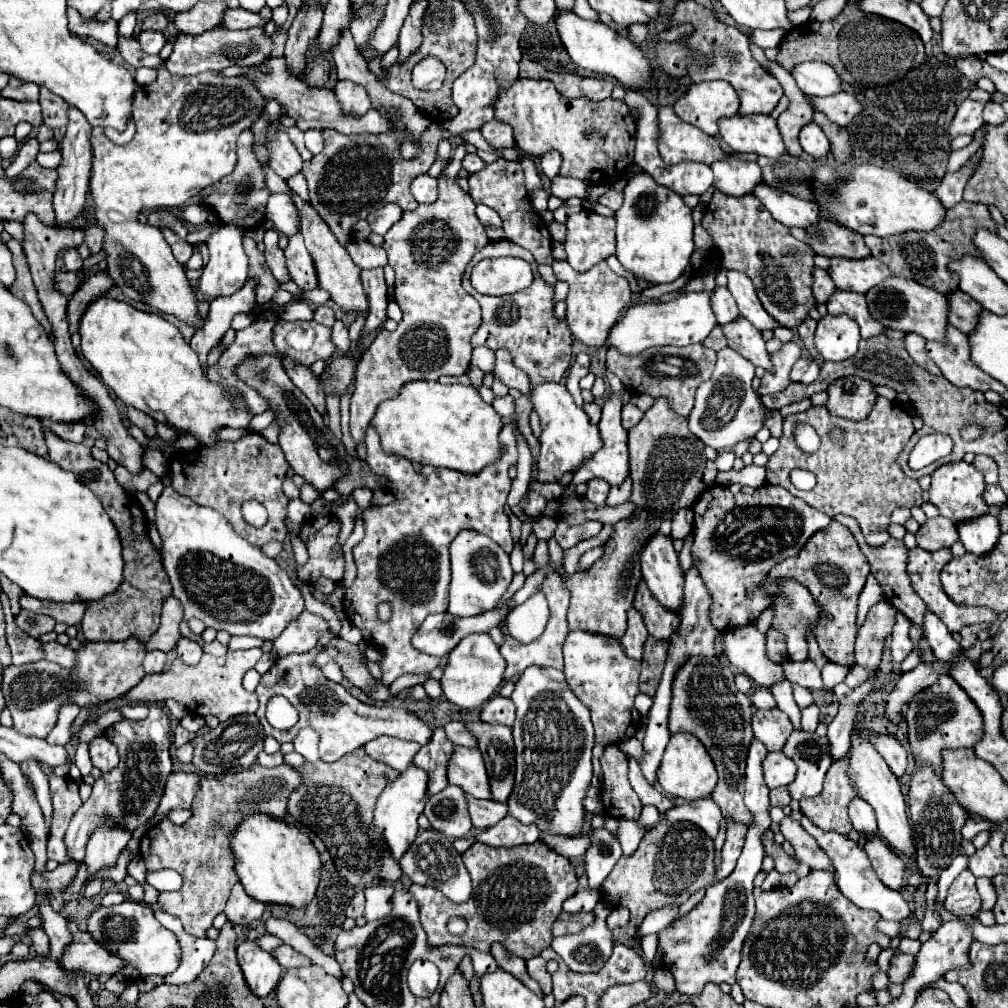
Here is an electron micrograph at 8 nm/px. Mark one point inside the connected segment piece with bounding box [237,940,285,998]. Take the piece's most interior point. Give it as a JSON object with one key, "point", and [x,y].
{"point":[260,969]}

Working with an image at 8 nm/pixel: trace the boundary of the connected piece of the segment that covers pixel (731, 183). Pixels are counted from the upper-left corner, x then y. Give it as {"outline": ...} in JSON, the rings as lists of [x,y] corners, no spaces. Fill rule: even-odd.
{"outline":[[[735,156],[719,160],[711,166],[715,174],[715,188],[731,194],[731,196],[745,196],[753,194],[755,184],[763,182],[761,168],[757,162],[743,162]]]}

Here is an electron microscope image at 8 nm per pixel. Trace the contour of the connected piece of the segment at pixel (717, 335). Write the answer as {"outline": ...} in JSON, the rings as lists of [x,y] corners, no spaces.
{"outline":[[[715,326],[713,332],[709,334],[709,338],[707,338],[703,344],[705,344],[705,348],[713,348],[715,352],[723,350],[723,348],[727,346],[727,342],[725,342],[725,334],[723,334],[723,328],[721,328],[721,326]]]}

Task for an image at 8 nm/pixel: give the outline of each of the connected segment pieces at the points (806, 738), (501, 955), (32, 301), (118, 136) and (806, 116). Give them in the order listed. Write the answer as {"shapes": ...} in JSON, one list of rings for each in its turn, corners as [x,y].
{"shapes":[[[[795,730],[783,746],[783,754],[797,766],[797,778],[787,786],[791,798],[801,800],[817,796],[823,790],[825,772],[833,762],[829,756],[827,738],[819,738],[817,734],[809,734],[805,730]]],[[[493,944],[493,946],[491,946],[491,954],[493,954],[493,958],[495,958],[495,962],[497,962],[497,966],[499,966],[501,970],[513,974],[517,980],[521,980],[521,982],[523,982],[529,990],[533,990],[537,996],[543,996],[539,984],[529,978],[527,968],[525,968],[525,960],[517,958],[515,954],[509,954],[501,944]]],[[[9,240],[9,242],[7,242],[7,248],[13,252],[13,264],[15,264],[15,270],[17,270],[17,282],[15,282],[13,288],[9,288],[9,290],[11,290],[17,298],[21,298],[25,304],[29,304],[33,316],[35,316],[35,318],[45,326],[45,330],[51,334],[49,320],[45,318],[45,314],[43,314],[43,310],[41,310],[37,292],[35,292],[33,282],[31,282],[31,272],[29,272],[29,264],[27,264],[27,258],[25,258],[25,252],[23,252],[21,242]]],[[[129,120],[129,126],[127,126],[125,132],[119,132],[108,127],[104,129],[104,133],[113,144],[127,144],[127,142],[131,142],[131,138],[135,134],[135,124],[133,124],[133,120]]],[[[751,44],[751,52],[753,52],[753,56],[757,56],[759,64],[769,68],[769,72],[779,80],[779,84],[785,90],[785,96],[789,98],[787,110],[781,112],[781,116],[777,118],[777,126],[785,140],[787,152],[791,156],[801,156],[803,150],[799,144],[799,132],[813,120],[813,108],[809,106],[809,102],[805,100],[805,94],[801,94],[801,90],[793,82],[793,76],[787,70],[781,70],[781,66],[777,62],[769,62],[759,46]]]]}

